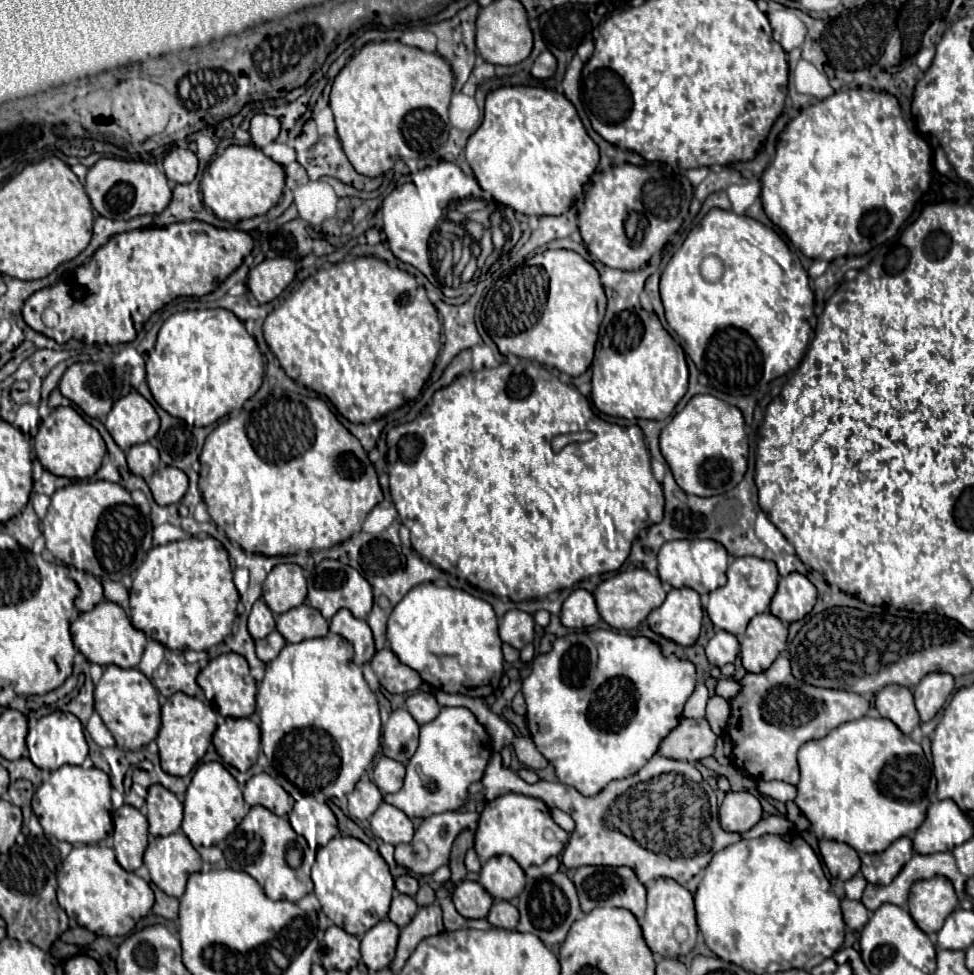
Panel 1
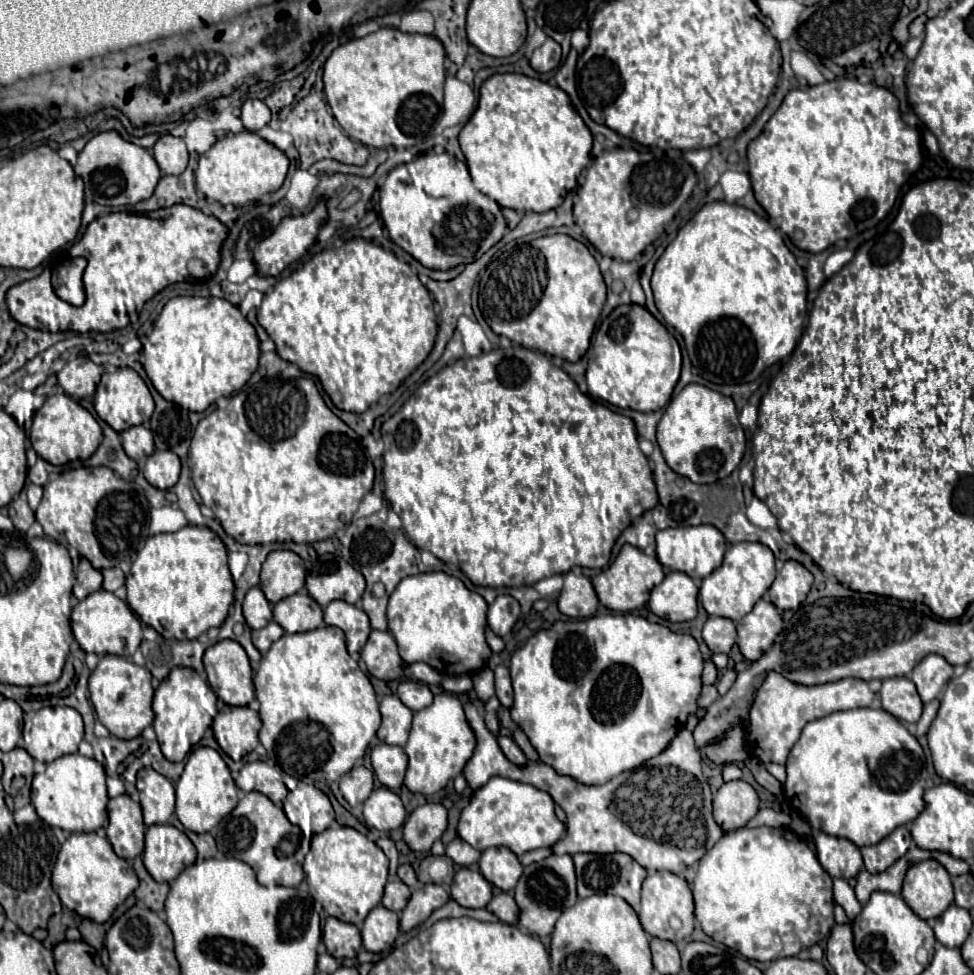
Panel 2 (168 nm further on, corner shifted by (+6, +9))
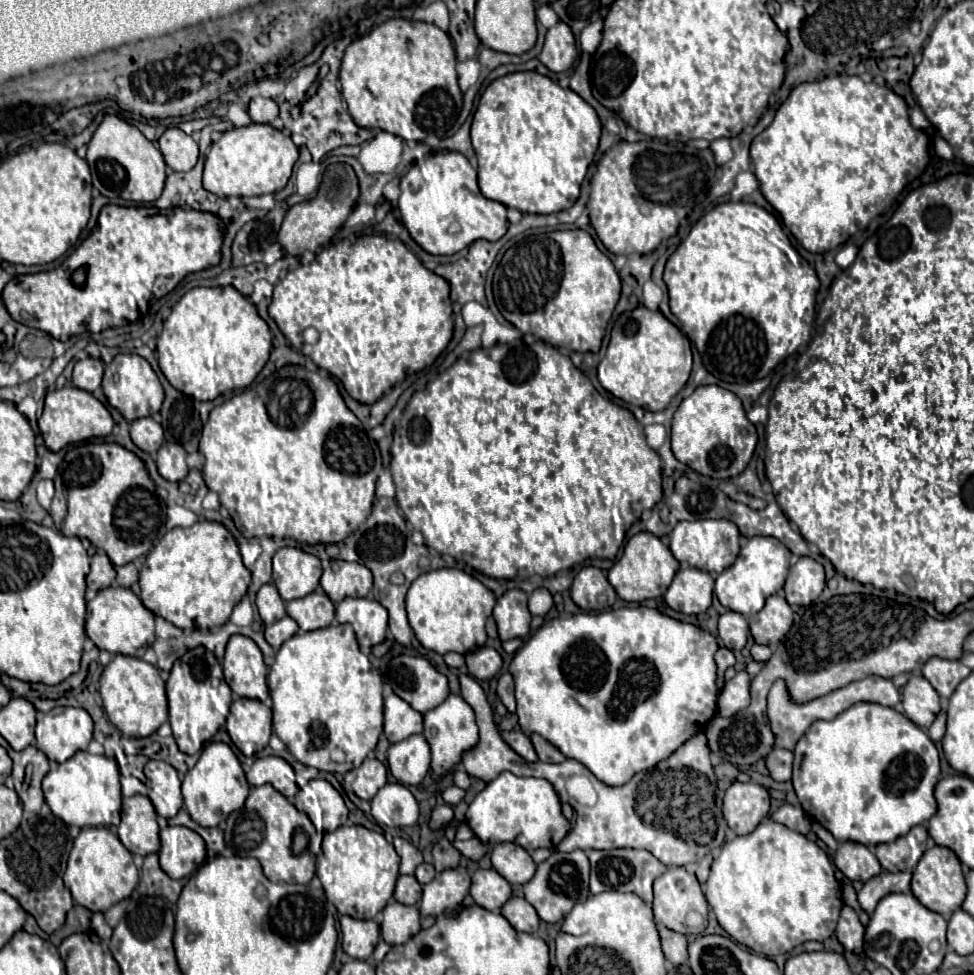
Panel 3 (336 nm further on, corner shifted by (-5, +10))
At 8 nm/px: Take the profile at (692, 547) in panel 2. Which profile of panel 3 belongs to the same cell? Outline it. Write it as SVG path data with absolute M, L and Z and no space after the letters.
M684 520L678 522L670 532L670 550L682 564L690 564L710 574L720 574L736 560L740 550L740 532L738 526L730 520Z

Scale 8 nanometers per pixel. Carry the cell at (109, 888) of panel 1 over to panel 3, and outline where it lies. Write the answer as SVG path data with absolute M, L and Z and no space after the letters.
M84 828L74 840L68 866L64 872L64 884L72 892L72 898L90 912L102 912L112 904L128 898L138 882L138 868L132 854L124 848L116 834L108 828Z

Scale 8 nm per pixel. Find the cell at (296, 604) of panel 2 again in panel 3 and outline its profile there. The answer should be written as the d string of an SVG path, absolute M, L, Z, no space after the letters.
M322 590L286 602L286 610L288 616L294 618L304 632L326 628L334 622L334 604Z

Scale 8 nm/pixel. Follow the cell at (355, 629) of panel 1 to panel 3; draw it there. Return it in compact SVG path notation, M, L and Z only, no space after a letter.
M344 598L336 604L336 620L340 624L352 624L362 652L370 652L372 646L382 644L388 634L386 608L368 598Z

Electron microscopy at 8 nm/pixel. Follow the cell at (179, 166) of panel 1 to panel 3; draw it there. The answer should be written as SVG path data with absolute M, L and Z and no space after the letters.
M168 128L158 140L158 148L166 164L178 172L188 172L198 160L198 144L180 128Z

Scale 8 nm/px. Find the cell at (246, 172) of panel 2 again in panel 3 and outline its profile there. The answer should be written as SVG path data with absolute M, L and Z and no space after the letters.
M250 124L242 128L232 128L222 132L222 136L212 144L206 164L204 164L204 188L216 196L262 196L278 192L286 186L292 166L298 160L298 148L292 138L272 128L270 124Z

